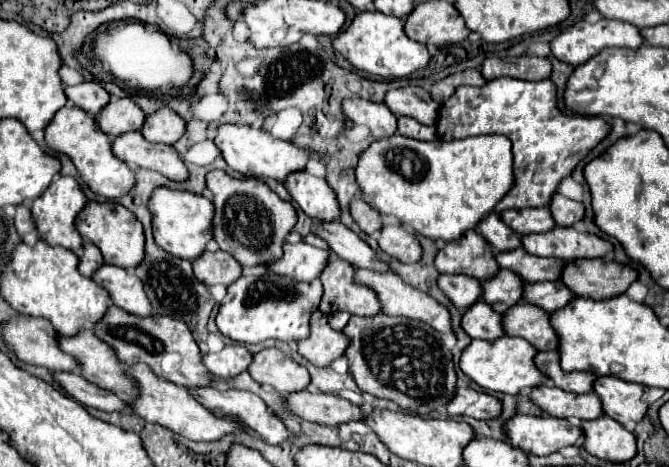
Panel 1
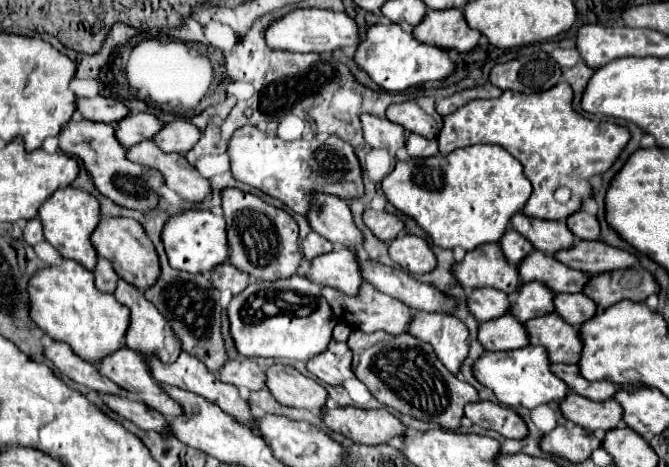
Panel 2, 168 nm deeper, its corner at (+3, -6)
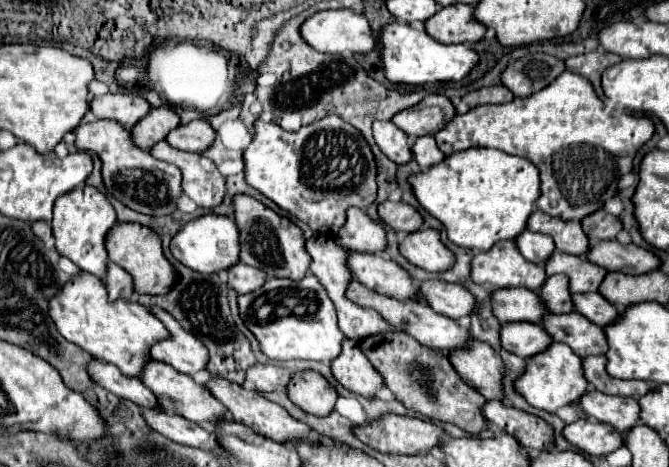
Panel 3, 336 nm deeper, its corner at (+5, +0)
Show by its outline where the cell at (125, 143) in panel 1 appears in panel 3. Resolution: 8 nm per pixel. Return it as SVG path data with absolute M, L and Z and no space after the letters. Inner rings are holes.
M158 141L158 145L154 145L154 149L150 149L148 153L152 157L158 157L160 161L174 163L182 171L182 191L198 207L212 209L222 203L226 193L224 175L210 159L202 157L200 153L178 151L166 141Z

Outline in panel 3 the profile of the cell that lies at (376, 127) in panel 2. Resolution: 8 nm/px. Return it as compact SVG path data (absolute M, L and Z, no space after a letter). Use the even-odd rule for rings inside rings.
M374 121L372 131L376 145L388 159L394 163L406 163L412 159L408 135L402 133L402 129L398 129L392 121Z

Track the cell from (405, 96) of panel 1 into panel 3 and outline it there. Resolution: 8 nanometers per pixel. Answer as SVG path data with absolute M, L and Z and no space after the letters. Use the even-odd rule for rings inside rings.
M438 93L424 97L412 109L404 109L392 117L392 123L398 125L408 137L416 139L422 135L436 135L444 125L454 117L452 103Z

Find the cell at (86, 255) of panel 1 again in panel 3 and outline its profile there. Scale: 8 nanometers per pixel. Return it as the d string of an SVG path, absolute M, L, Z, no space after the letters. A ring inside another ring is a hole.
M108 263L106 275L108 275L106 289L108 289L110 301L114 301L114 299L132 299L132 295L134 295L132 277L122 267L118 267L116 263Z

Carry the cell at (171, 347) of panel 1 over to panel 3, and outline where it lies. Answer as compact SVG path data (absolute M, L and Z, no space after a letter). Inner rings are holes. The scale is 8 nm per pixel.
M212 377L212 381L206 385L210 387L210 393L214 393L214 397L218 401L222 401L226 405L226 409L230 409L234 421L238 423L246 423L248 427L256 429L258 433L278 441L278 443L286 443L286 441L292 441L292 439L312 439L314 435L310 435L310 427L292 419L280 405L268 401L264 395L260 395L258 391L254 389L246 389L242 385L234 385L232 381L222 381L222 377Z

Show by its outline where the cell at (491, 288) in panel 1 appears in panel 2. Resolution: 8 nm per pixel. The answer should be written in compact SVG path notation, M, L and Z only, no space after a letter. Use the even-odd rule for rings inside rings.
M532 281L524 283L516 295L512 295L512 311L514 317L518 317L522 323L554 313L554 291L548 291L544 283Z

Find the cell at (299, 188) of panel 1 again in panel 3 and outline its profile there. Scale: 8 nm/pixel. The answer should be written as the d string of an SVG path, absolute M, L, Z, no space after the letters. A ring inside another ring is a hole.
M350 207L346 211L346 225L340 229L334 241L338 241L338 245L344 245L344 249L350 251L382 253L386 247L386 233L380 223L374 223L366 215L366 211Z

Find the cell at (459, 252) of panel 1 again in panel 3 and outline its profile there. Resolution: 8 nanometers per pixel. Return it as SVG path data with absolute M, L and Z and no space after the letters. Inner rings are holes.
M498 241L494 249L482 251L470 261L470 277L490 289L526 287L538 291L546 279L544 267L526 261L514 241Z

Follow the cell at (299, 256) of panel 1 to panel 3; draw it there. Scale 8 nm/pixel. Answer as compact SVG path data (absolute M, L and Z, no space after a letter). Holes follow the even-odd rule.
M350 251L346 265L350 265L350 273L354 273L354 279L372 291L396 299L416 299L418 287L412 283L410 275L386 255Z

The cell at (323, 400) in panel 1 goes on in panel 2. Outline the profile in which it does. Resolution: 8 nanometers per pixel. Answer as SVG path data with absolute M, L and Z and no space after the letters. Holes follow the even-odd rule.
M326 409L324 421L330 431L362 445L384 445L392 437L402 439L408 431L406 425L402 425L388 409Z

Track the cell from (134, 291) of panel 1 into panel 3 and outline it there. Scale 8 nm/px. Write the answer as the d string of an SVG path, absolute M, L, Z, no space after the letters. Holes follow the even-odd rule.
M148 307L148 309L150 313L154 313L154 317L158 317L166 325L170 333L166 341L156 341L150 347L150 357L172 365L176 371L186 375L202 371L208 361L206 347L194 335L186 333L178 325L178 321L174 321L174 317L170 317L170 313L166 313L164 309L160 307Z

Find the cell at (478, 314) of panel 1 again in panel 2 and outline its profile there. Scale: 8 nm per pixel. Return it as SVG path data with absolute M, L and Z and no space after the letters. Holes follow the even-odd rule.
M504 315L492 323L482 323L478 339L486 351L514 351L530 345L524 323L512 315Z

